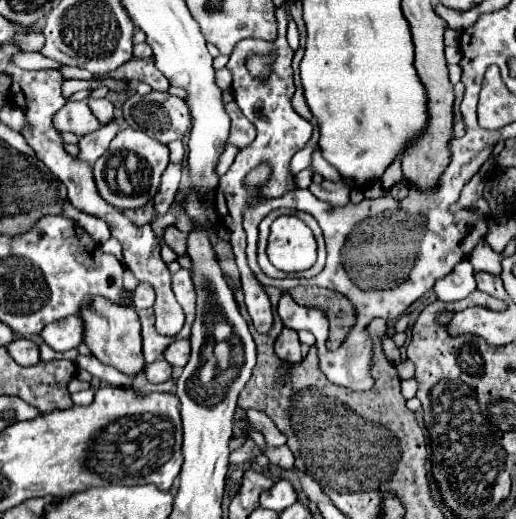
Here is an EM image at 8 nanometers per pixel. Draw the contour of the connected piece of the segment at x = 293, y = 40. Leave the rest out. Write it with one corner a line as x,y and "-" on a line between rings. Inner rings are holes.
288,16
288,29
287,29
287,41
290,47
296,51
299,48
299,32
296,23
292,20
292,17

